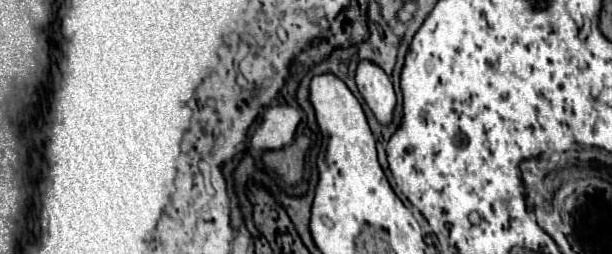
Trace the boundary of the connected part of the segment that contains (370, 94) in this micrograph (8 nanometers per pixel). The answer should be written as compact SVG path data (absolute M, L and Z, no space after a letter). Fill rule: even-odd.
M361 59L355 71L355 83L365 103L371 107L379 123L387 125L395 107L395 91L389 75L375 63Z

